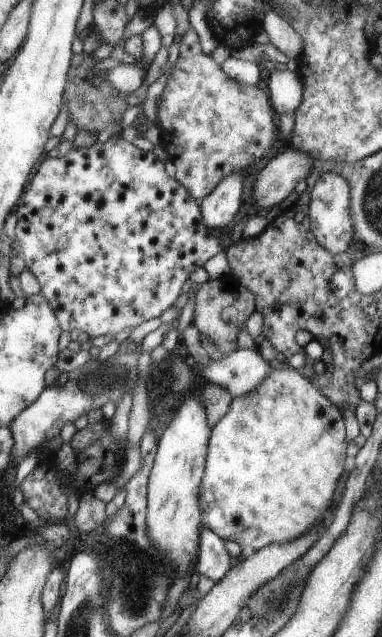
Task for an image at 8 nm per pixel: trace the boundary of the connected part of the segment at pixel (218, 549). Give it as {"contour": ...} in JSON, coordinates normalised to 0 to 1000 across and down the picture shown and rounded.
{"contour":[[[537,824],[521,830],[521,857],[510,895],[524,903],[573,912],[607,887],[584,849]]]}

